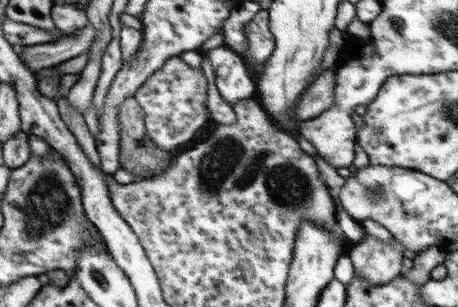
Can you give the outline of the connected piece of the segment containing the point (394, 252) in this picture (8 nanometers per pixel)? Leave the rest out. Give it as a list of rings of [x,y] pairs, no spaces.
[[[366,232],[362,241],[350,245],[346,253],[352,259],[355,276],[377,286],[401,275],[404,249],[395,238],[390,244],[384,244]]]

